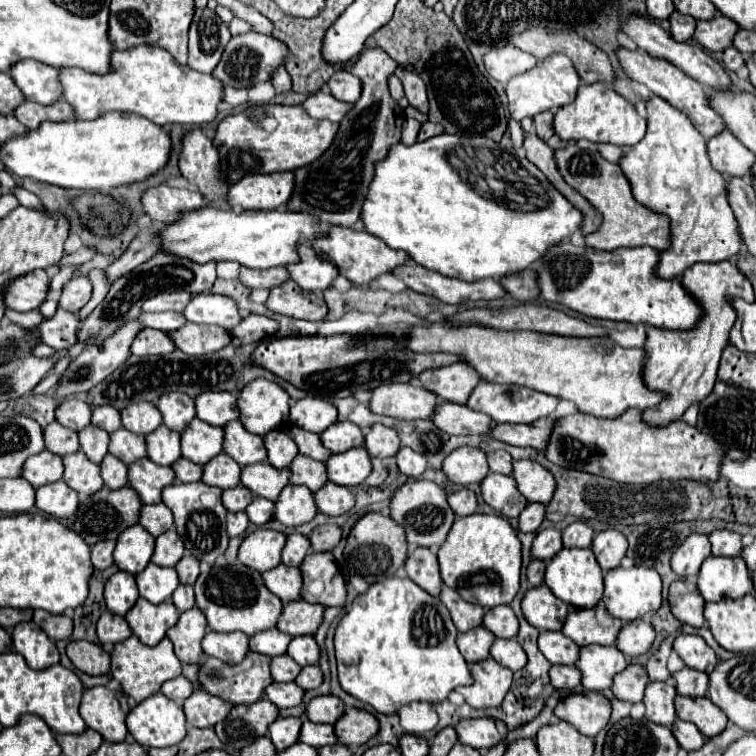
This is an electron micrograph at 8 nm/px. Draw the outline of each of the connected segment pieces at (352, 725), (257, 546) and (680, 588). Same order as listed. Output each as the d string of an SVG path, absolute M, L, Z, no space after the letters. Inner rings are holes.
M348 708L344 716L334 724L338 740L346 746L360 746L366 744L378 732L378 720L360 708Z
M258 528L248 534L238 550L238 560L258 572L272 570L282 562L282 550L286 544L286 536L276 530Z
M690 580L672 582L668 602L670 602L672 614L682 624L690 624L694 628L700 628L706 624L706 618L704 618L704 604L706 602L704 602L696 582L690 582Z

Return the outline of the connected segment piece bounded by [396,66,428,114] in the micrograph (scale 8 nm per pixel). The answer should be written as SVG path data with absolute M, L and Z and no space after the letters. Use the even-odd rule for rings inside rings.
M398 66L396 76L402 80L404 90L406 90L406 98L410 102L412 108L420 110L422 114L428 114L428 98L426 98L426 86L424 82L418 78L418 74L404 70L402 66Z

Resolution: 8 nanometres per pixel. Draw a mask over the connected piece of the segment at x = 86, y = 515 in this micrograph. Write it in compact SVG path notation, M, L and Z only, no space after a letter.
M124 486L120 490L108 490L102 488L100 492L96 492L94 496L90 496L88 500L84 500L76 512L76 524L74 530L86 540L86 544L94 546L100 540L108 540L108 538L118 538L126 528L138 524L140 520L140 496L136 494L136 490L132 490L130 486Z

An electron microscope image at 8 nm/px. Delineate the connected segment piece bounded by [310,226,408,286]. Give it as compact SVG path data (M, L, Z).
M330 226L328 234L322 238L314 238L310 246L326 256L342 276L346 276L354 286L368 286L370 280L374 280L382 272L390 272L392 268L404 264L408 260L408 254L402 250L392 250L386 242L382 242L378 236L372 236L368 232L358 232L344 226Z

